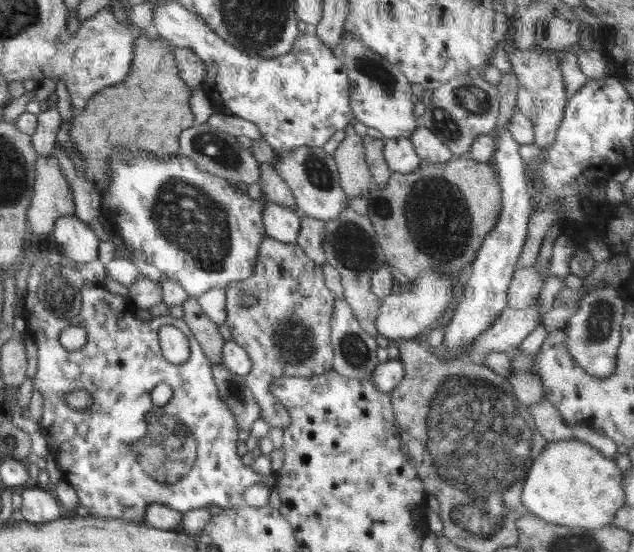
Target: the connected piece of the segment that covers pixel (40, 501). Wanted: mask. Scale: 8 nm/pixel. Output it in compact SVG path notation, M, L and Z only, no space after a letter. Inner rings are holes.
M27 484L27 488L23 490L20 510L23 521L30 524L40 524L61 518L64 511L48 488L38 487L35 484Z

